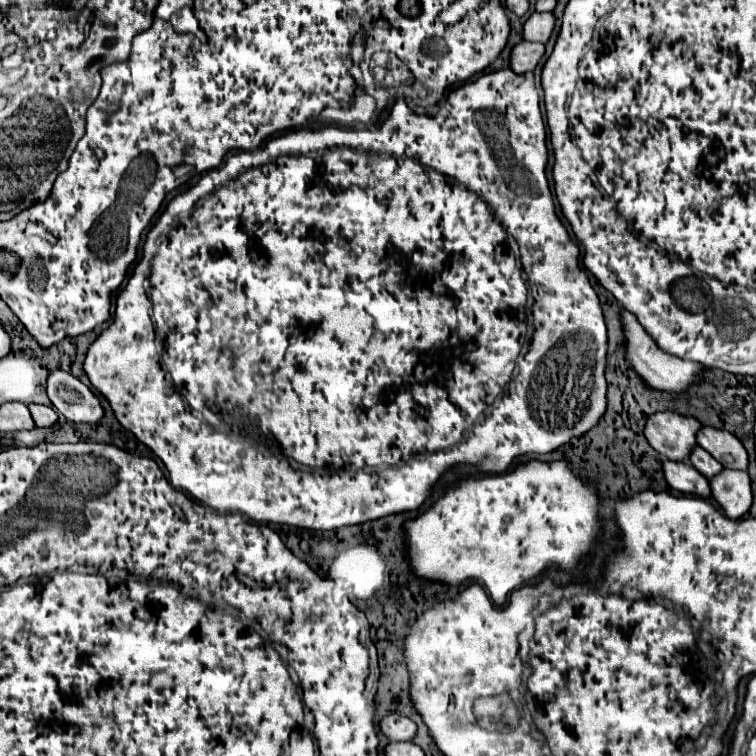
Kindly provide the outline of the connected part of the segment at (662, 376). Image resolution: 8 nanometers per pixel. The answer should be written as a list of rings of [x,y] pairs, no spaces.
[[[622,311],[622,325],[624,325],[622,329],[624,329],[624,337],[626,337],[626,361],[646,381],[646,385],[650,385],[654,389],[660,389],[660,391],[680,393],[680,391],[686,391],[692,383],[700,381],[700,371],[704,371],[704,367],[662,351],[656,345],[656,341],[644,331],[644,327],[636,321],[636,317],[632,313]]]

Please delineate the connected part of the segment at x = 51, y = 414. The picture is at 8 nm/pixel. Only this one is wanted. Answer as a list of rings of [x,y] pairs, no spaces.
[[[30,403],[28,409],[32,413],[32,419],[34,419],[36,427],[52,427],[58,421],[58,415],[56,415],[56,411],[52,407]]]

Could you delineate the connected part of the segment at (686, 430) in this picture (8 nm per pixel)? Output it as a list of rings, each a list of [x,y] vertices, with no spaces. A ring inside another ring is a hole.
[[[660,411],[648,417],[644,425],[644,437],[660,455],[672,461],[684,461],[696,445],[698,429],[700,423],[694,417]]]

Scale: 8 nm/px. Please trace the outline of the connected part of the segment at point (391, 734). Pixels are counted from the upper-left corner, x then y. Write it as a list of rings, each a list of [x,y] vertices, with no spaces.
[[[398,713],[382,717],[378,727],[380,733],[386,735],[390,741],[412,741],[412,737],[416,735],[416,725],[408,717]]]

